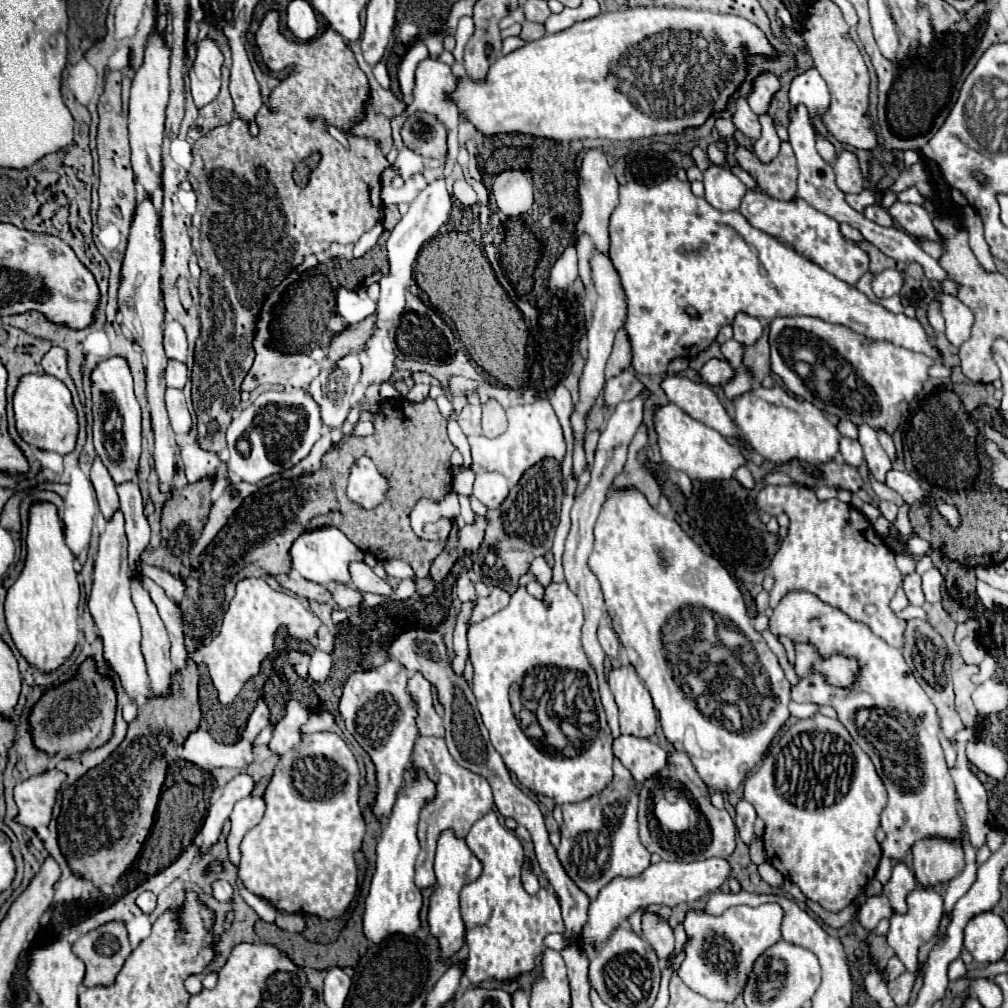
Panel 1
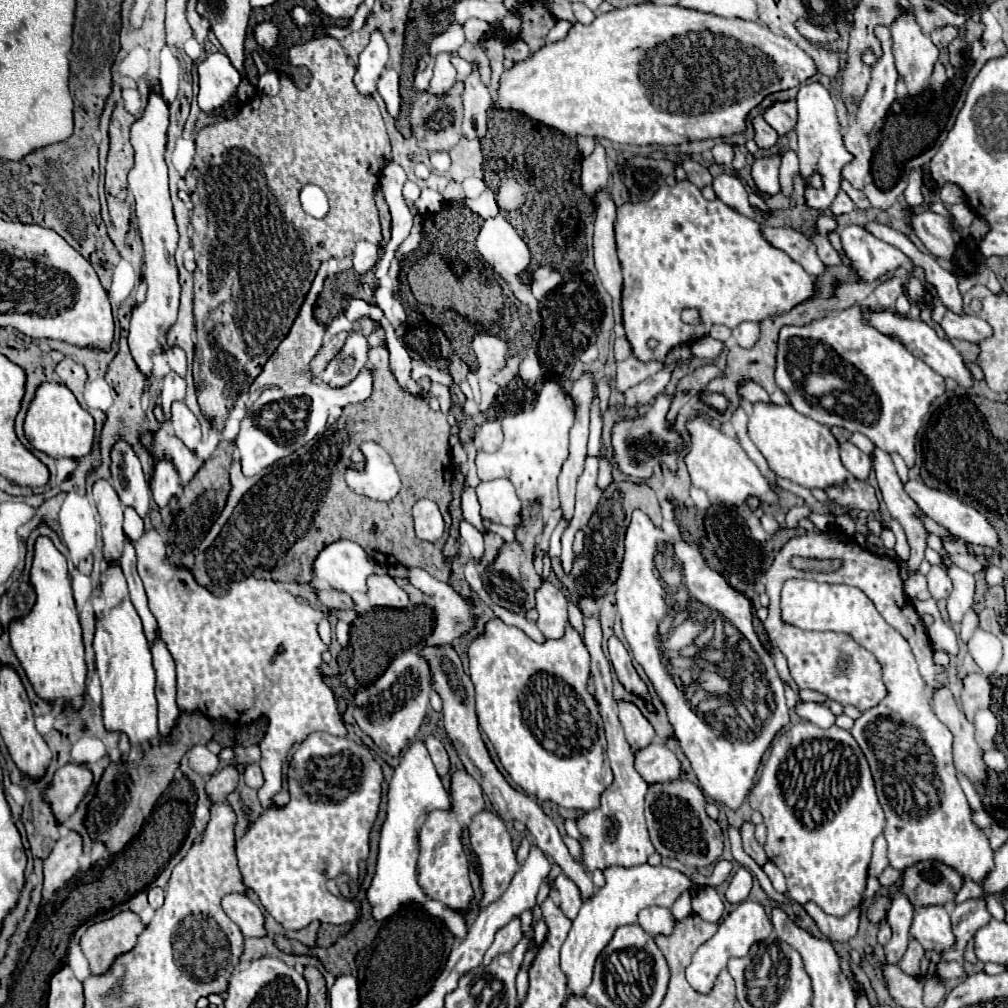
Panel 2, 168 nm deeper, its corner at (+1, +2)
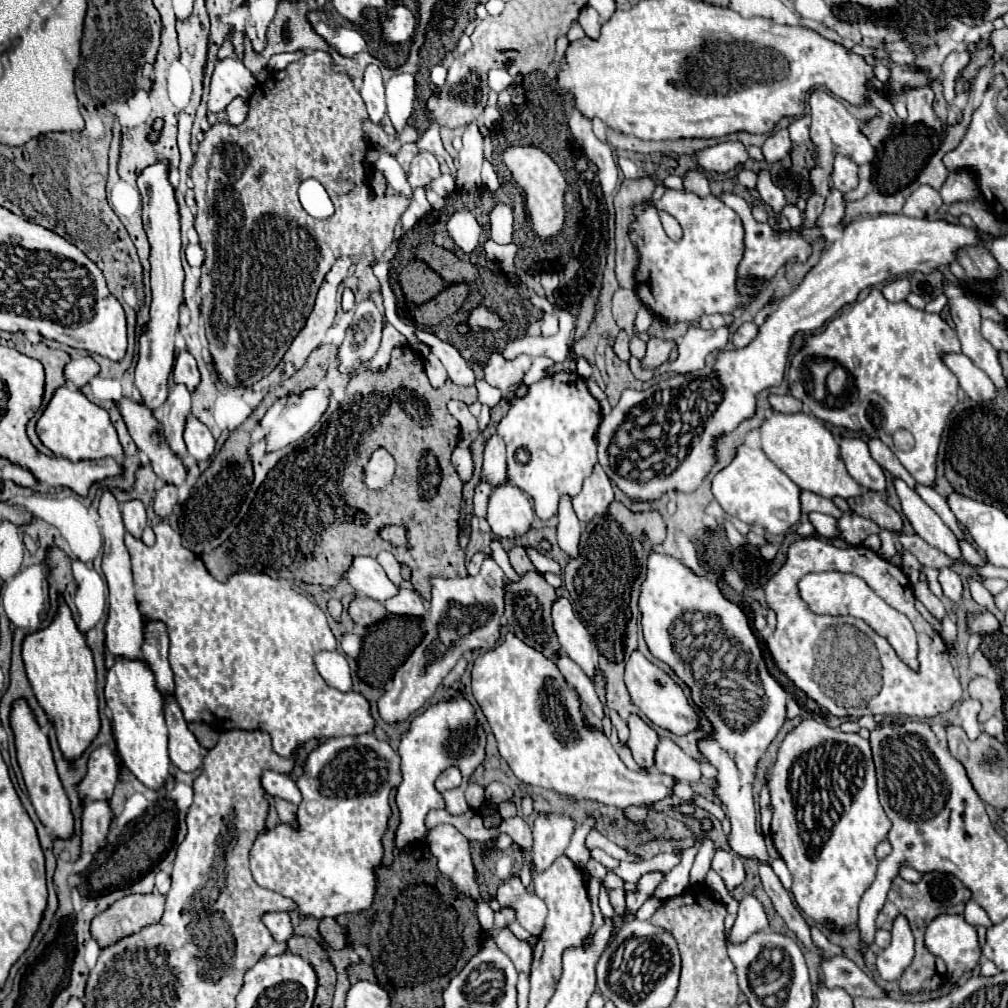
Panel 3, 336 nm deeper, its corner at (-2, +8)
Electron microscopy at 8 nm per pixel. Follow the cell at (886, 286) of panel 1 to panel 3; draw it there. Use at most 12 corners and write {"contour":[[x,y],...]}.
{"contour":[[907,277],[883,285],[887,301],[905,301],[911,285]]}

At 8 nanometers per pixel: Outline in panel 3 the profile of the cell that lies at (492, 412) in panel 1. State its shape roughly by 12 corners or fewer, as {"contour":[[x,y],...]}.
{"contour":[[497,433],[485,443],[483,477],[507,481],[505,443]]}

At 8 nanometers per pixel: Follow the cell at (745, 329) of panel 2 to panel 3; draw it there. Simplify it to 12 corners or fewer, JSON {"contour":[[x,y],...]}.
{"contour":[[753,321],[743,323],[733,335],[737,347],[753,341],[759,327]]}

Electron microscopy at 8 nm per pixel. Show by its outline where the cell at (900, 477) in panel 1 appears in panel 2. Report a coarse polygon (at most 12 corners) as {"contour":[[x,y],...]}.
{"contour":[[908,481],[906,493],[958,539],[998,549],[990,521],[960,499]]}

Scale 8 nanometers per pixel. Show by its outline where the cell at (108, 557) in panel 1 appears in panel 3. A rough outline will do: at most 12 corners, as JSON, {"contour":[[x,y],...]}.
{"contour":[[143,657],[103,693],[119,757],[143,785],[171,773],[163,695]]}

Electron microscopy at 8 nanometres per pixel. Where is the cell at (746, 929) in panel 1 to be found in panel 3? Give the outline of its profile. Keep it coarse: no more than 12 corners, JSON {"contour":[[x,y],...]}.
{"contour":[[745,895],[727,943],[739,945],[757,931],[769,931],[759,899]]}

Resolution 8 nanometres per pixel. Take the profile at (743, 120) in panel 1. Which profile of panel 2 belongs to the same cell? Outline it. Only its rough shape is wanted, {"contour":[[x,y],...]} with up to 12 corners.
{"contour":[[762,117],[754,119],[756,145],[770,149],[778,133]]}

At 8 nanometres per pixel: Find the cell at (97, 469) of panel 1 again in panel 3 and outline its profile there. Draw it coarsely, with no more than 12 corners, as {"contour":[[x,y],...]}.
{"contour":[[115,495],[99,503],[109,585],[105,641],[139,657],[143,631]]}

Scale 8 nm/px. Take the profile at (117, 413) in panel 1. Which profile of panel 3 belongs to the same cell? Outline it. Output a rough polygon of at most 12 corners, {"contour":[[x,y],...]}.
{"contour":[[139,499],[121,503],[127,531],[141,537],[147,525],[145,505]]}

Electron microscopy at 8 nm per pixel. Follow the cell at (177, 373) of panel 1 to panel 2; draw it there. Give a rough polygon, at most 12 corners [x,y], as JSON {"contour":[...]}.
{"contour":[[170,371],[162,381],[160,405],[170,425],[170,405],[186,395],[186,381]]}

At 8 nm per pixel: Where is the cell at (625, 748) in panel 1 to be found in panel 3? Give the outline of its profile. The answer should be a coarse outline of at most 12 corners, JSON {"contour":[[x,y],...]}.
{"contour":[[659,741],[655,769],[679,781],[701,777],[697,759]]}

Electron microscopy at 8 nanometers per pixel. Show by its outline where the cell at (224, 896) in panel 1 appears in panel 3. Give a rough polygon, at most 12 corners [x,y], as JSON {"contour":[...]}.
{"contour":[[263,913],[271,937],[283,943],[293,935],[287,913]]}

